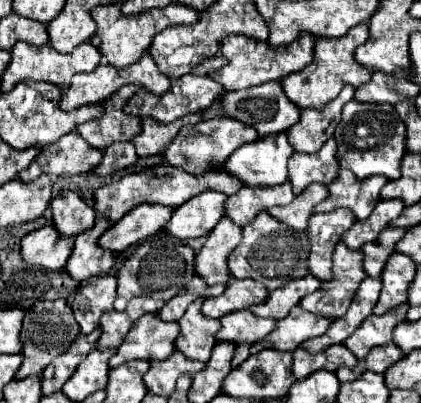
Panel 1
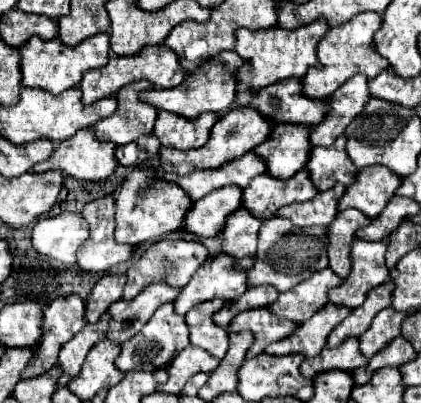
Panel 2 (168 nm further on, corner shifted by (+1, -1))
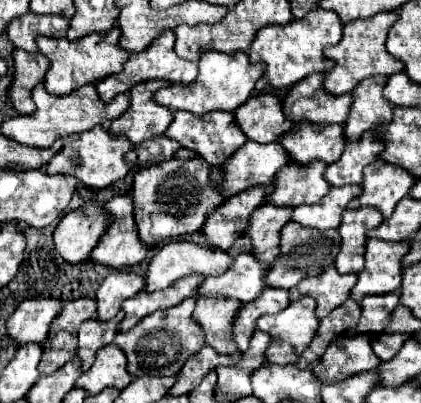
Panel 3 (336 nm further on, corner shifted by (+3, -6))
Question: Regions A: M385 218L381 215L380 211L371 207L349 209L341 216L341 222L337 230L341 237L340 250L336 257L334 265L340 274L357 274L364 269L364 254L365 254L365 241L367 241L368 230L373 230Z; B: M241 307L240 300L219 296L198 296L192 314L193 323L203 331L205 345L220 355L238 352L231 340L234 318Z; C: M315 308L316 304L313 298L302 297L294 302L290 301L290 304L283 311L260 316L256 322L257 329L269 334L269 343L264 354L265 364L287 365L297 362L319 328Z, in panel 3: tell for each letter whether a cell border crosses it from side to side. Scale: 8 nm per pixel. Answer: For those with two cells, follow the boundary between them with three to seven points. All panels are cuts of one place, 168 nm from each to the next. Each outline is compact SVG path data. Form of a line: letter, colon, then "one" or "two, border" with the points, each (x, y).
A: one
B: one
C: one

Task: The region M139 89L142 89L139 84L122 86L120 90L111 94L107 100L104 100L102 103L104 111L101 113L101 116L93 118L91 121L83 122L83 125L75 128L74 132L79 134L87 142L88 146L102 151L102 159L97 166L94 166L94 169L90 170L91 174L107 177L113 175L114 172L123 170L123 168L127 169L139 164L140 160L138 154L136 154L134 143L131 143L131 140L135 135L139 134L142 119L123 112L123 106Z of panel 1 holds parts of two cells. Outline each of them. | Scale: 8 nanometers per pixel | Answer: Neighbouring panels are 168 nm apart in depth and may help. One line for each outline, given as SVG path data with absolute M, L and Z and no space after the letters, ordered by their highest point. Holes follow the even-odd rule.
M139 84L122 86L104 100L102 103L104 111L101 116L83 122L83 125L77 126L74 132L79 134L88 146L101 151L115 142L131 141L139 134L142 119L123 112L123 106L139 89L142 89Z
M119 141L108 146L102 151L102 159L94 169L91 169L91 174L100 177L113 175L114 172L130 168L139 164L140 160L131 141Z

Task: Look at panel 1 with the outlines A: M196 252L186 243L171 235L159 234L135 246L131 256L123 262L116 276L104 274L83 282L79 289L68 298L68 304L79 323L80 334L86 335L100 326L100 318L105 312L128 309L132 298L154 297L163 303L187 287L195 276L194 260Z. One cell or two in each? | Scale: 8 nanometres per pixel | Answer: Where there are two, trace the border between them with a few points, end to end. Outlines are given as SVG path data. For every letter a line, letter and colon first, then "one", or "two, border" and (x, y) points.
A: two, border (116, 276), (115, 292), (114, 308)

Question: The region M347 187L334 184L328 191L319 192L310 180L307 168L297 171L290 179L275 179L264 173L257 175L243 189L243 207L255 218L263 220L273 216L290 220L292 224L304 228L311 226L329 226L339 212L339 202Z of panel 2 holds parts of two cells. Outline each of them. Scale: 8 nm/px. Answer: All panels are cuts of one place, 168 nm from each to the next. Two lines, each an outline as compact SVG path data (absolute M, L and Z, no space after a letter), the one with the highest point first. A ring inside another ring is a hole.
M307 168L290 179L275 179L264 173L243 189L243 207L255 218L266 220L275 216L280 207L310 201L318 192Z
M334 184L328 191L318 192L310 201L280 207L275 217L290 220L300 228L329 226L338 215L338 205L346 189L342 184Z

